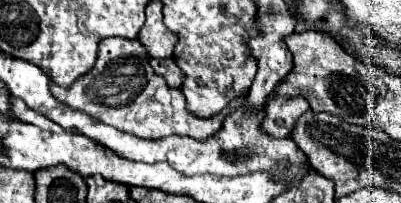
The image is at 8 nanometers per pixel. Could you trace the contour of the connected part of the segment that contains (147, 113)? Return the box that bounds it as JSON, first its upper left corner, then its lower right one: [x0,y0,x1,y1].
[50,38,252,140]

